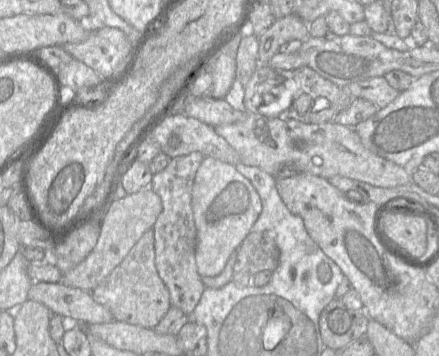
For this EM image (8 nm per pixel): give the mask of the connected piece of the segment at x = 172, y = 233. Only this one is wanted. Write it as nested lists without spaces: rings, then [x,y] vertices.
[[[197,151],[171,158],[162,171],[153,174],[150,183],[150,188],[160,197],[163,206],[152,228],[155,266],[170,293],[170,305],[181,309],[190,318],[205,289],[197,271],[196,226],[191,206],[194,178],[204,158]]]

